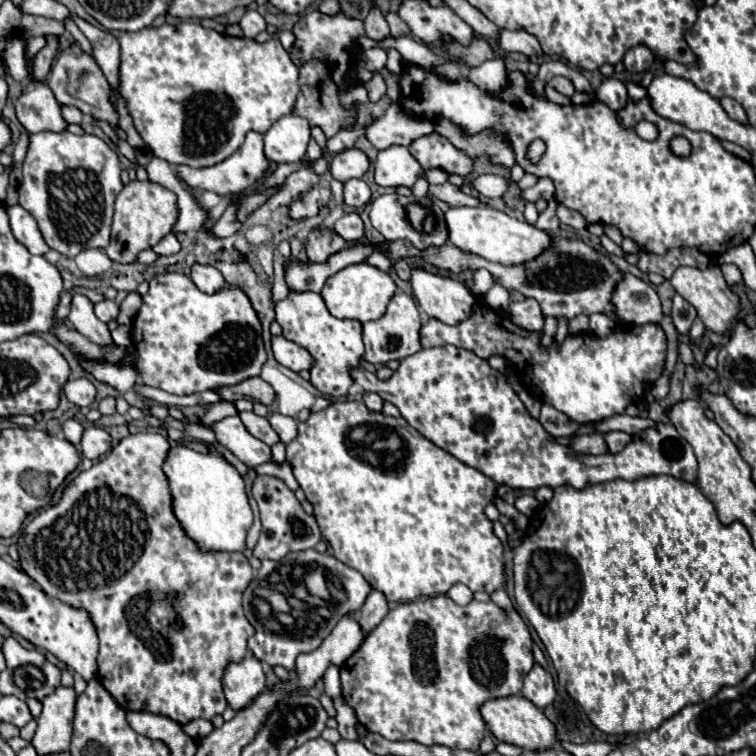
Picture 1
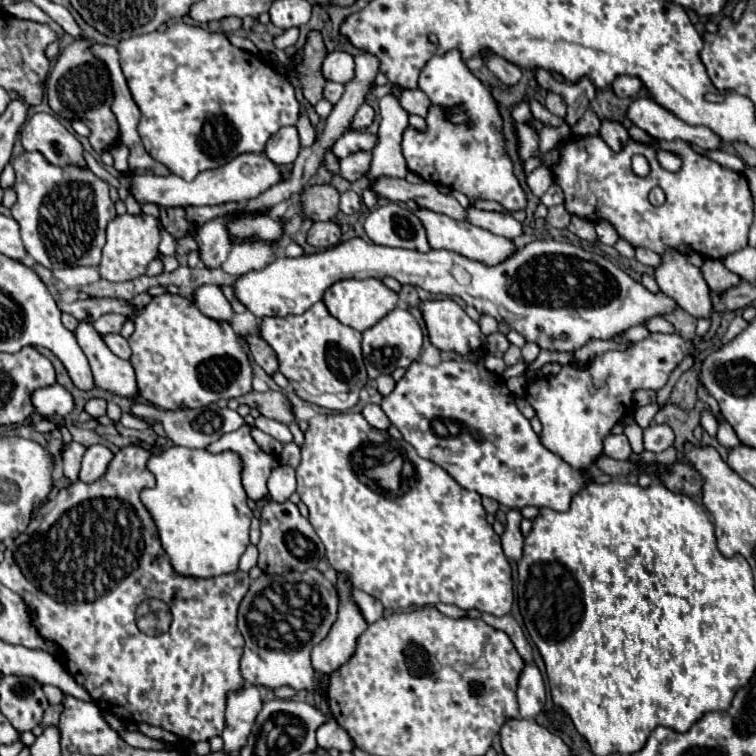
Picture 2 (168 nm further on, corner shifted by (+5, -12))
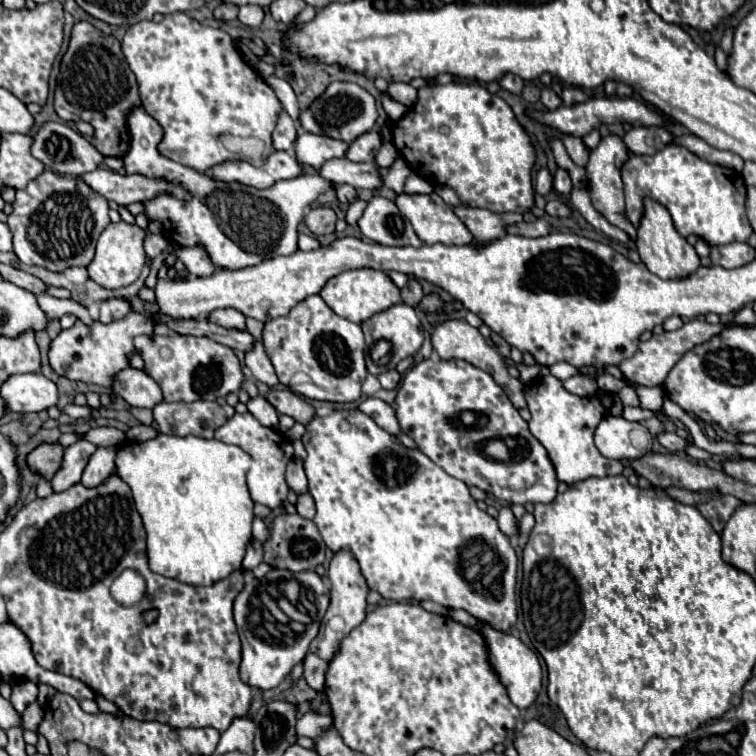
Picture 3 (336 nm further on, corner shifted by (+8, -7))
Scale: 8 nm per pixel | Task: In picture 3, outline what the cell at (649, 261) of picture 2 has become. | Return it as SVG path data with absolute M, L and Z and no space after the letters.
M608 135L600 141L600 145L590 153L590 161L586 165L586 173L588 173L588 193L592 199L594 209L606 217L612 225L620 227L622 231L626 231L632 239L636 239L636 229L634 225L628 221L626 213L624 213L624 185L622 185L622 165L628 159L628 149L622 143L620 137L616 135Z

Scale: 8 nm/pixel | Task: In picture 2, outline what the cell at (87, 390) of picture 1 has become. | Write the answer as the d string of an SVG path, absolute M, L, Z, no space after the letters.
M53 384L51 388L41 388L31 396L35 400L35 412L41 416L67 416L75 410L75 400L69 390L61 384Z

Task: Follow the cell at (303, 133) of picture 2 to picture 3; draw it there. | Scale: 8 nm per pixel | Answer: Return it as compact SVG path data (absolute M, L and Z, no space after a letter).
M276 75L264 77L264 81L266 81L266 83L268 83L268 87L276 93L276 97L278 97L278 101L282 103L284 111L286 111L294 121L298 121L300 107L298 107L298 99L296 99L296 95L294 95L294 91L292 91L290 83L288 83L288 81L284 81L284 79L278 79Z

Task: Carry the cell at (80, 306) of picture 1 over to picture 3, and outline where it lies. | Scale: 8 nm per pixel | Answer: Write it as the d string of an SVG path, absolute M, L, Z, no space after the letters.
M124 369L114 377L114 391L132 407L152 409L162 401L162 391L158 383L144 371Z

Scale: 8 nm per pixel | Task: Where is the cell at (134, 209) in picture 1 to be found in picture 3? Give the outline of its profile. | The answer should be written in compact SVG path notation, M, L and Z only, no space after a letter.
M124 221L110 223L98 239L96 255L88 265L88 277L106 289L120 289L134 283L146 263L146 253L142 247L144 235L146 231L142 231L138 225L128 225Z

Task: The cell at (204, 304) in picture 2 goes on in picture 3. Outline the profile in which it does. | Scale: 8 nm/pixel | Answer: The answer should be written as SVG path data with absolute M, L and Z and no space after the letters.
M214 311L210 315L210 321L224 327L224 329L246 329L246 317L240 311Z

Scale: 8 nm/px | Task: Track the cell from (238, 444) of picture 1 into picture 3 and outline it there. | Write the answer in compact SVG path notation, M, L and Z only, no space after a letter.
M234 413L214 435L222 443L234 443L242 447L252 457L252 469L248 473L248 489L254 503L262 503L270 509L278 509L284 505L288 495L288 485L284 479L284 471L288 461L294 457L292 443L286 435L280 435L276 429L264 427L252 413Z

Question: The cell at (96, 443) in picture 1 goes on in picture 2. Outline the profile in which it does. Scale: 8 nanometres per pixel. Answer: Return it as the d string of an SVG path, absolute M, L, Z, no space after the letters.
M89 446L85 450L83 462L81 462L81 472L79 472L79 480L83 482L95 482L99 476L105 474L109 460L113 458L113 452L105 446Z

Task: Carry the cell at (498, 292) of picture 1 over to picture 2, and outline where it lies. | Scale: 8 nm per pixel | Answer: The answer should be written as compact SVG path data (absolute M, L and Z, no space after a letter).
M483 314L483 316L481 316L481 320L479 320L479 326L481 326L481 332L483 332L485 336L489 336L489 334L497 332L497 328L499 328L499 322L497 322L493 316L489 316L489 314Z

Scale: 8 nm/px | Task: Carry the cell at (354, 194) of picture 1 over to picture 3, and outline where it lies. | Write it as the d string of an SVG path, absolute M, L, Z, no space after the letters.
M340 185L338 189L336 189L336 193L338 193L338 199L342 201L342 203L354 203L358 197L356 197L356 189L352 187L352 185Z

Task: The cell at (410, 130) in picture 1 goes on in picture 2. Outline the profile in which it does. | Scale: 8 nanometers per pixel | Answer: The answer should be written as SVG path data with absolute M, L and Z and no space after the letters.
M349 130L347 134L343 134L335 146L333 146L333 154L337 158L345 158L349 154L355 154L355 152L371 152L377 144L377 134L371 134L367 130Z

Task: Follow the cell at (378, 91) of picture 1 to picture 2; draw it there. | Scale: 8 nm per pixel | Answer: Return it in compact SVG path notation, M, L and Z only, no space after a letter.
M361 104L359 110L357 110L357 114L355 114L355 118L353 118L353 122L351 122L351 128L353 128L353 130L369 128L371 122L373 122L373 116L375 116L373 108L371 108L369 104Z

